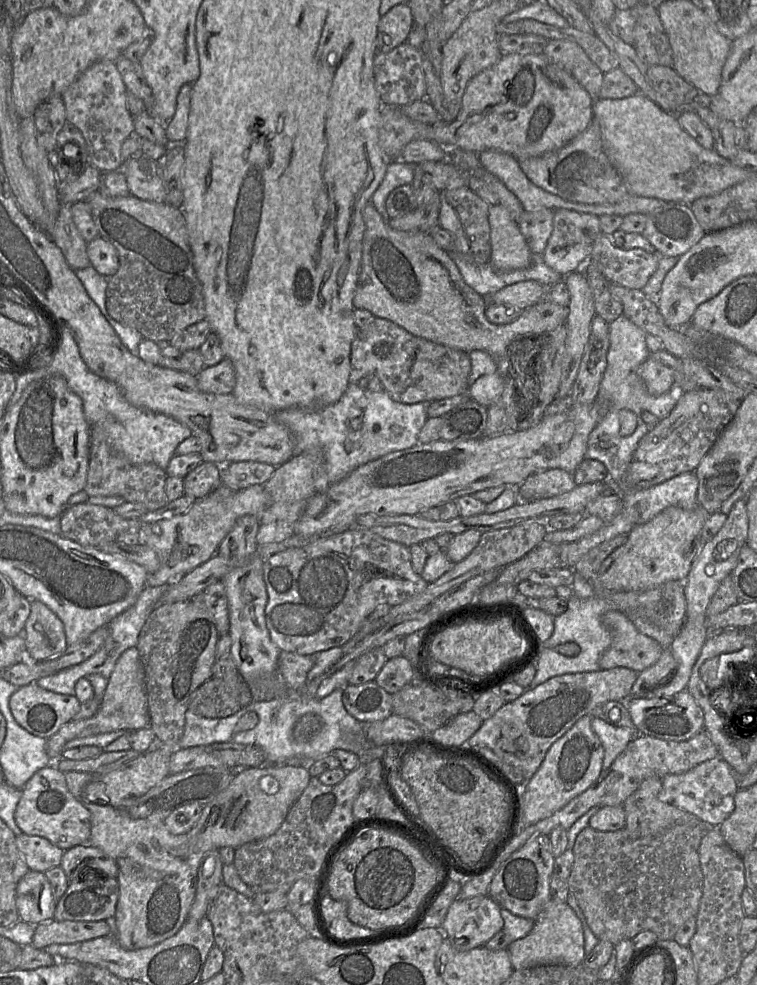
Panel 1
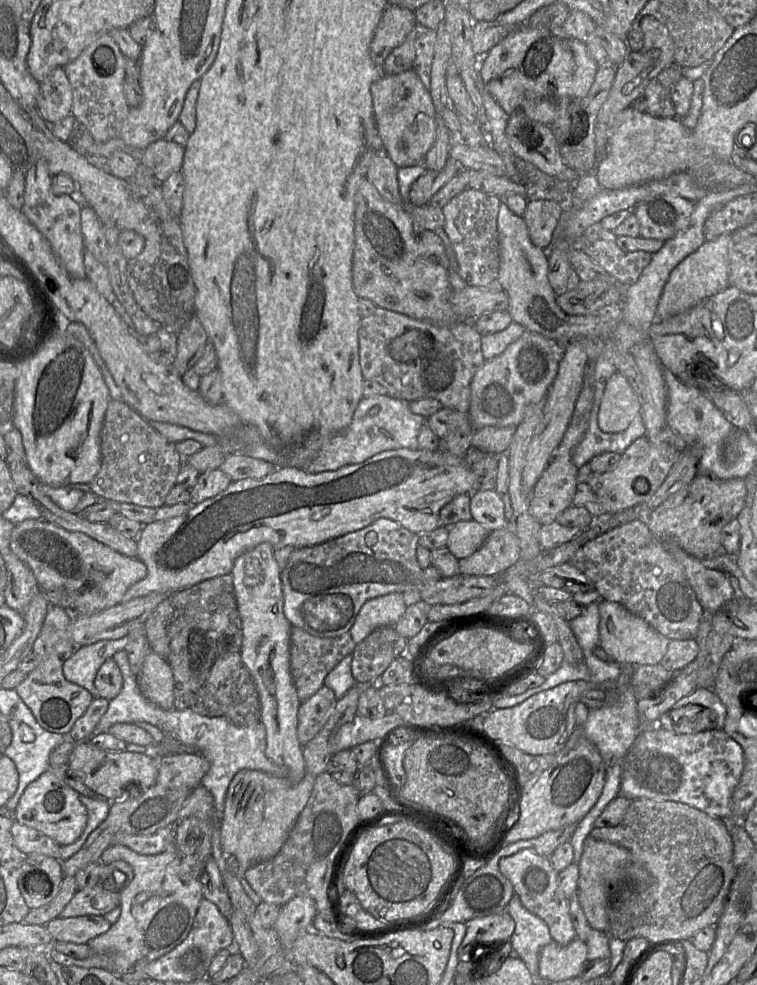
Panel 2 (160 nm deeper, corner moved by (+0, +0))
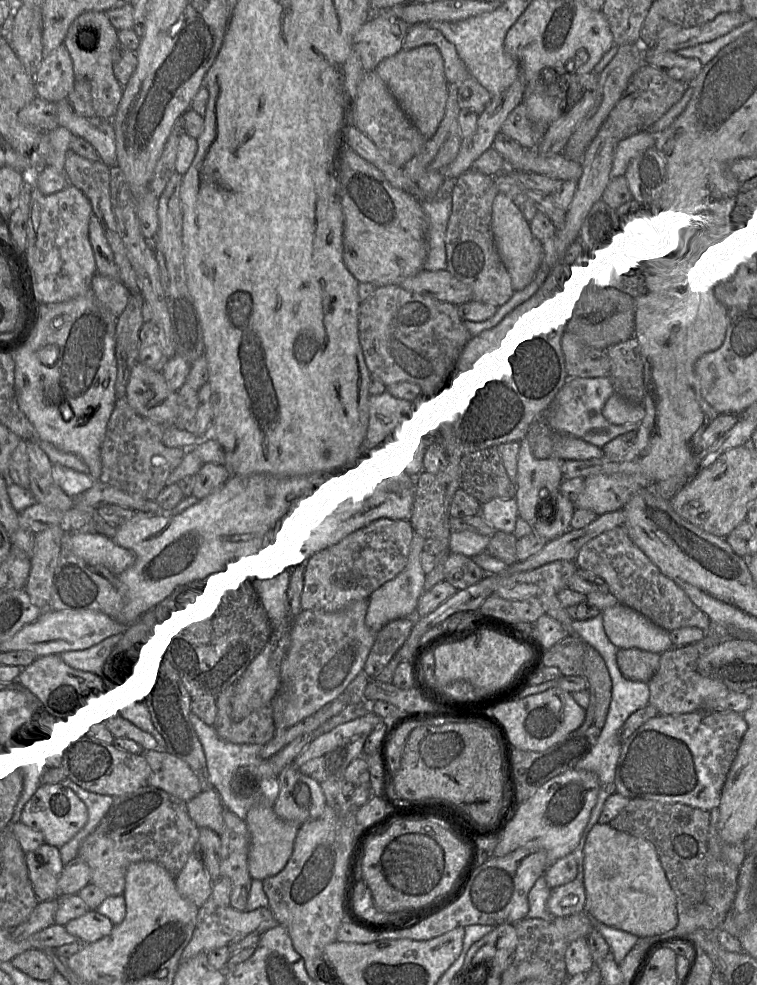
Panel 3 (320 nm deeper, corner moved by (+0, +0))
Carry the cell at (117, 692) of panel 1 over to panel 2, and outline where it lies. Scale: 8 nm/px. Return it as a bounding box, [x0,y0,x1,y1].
[137,650,173,710]

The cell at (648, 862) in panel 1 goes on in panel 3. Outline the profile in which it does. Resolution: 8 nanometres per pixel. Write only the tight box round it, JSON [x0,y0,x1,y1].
[608,799,740,936]

